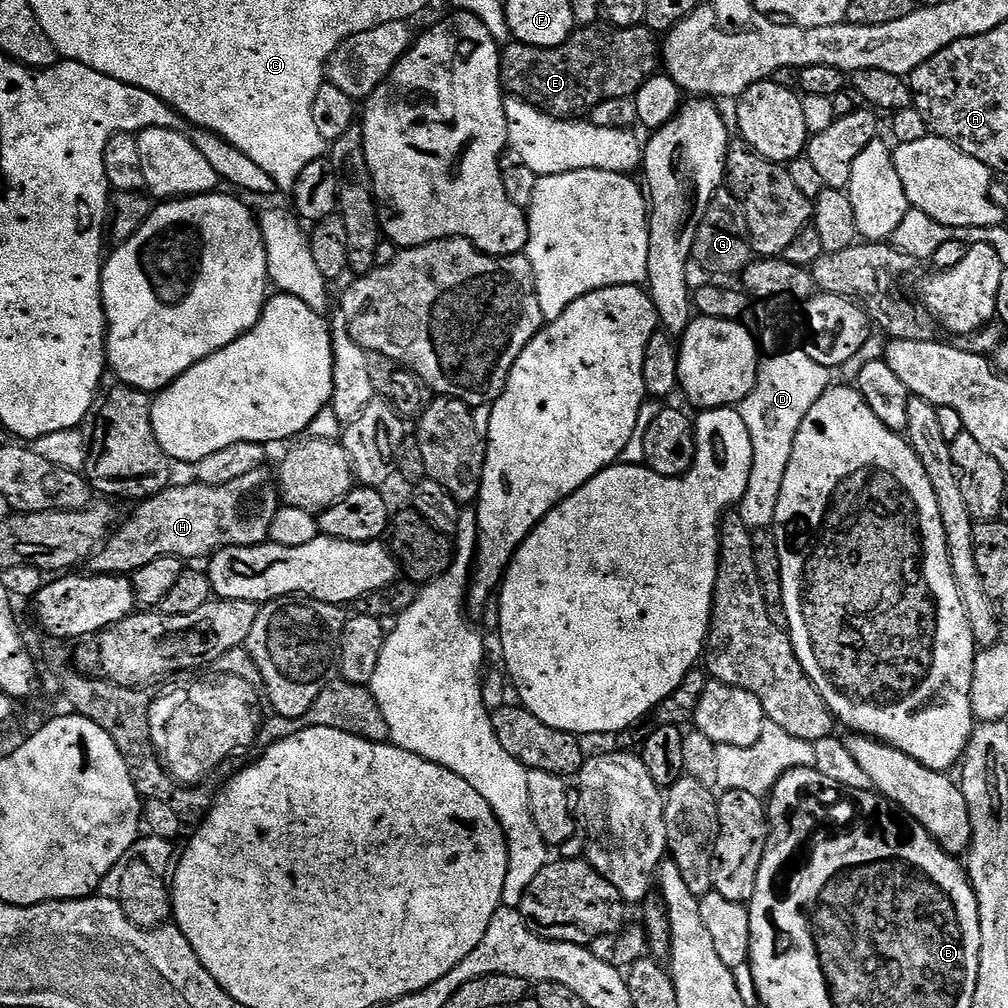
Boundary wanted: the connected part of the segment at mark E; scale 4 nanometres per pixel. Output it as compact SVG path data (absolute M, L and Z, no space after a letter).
M597 22L588 27L577 27L564 44L553 48L505 43L500 54L500 83L509 97L525 100L530 106L559 120L575 120L587 117L592 108L598 106L598 102L606 102L610 98L635 97L637 90L651 76L657 75L661 64L662 44L651 28L616 28L607 22Z

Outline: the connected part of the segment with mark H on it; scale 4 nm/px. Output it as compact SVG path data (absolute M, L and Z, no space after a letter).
M265 466L226 482L226 486L206 486L199 482L169 486L157 496L139 501L128 521L121 523L92 553L91 571L97 576L128 576L154 558L177 556L191 562L199 556L211 557L223 548L252 548L268 540L270 522L282 501L273 469Z

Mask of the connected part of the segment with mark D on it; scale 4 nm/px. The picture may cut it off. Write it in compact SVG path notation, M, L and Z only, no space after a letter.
M796 346L796 348L790 349L789 352L775 352L771 353L773 356L769 360L767 357L761 363L760 373L756 379L754 390L738 406L738 410L742 414L742 422L746 422L746 430L750 430L750 442L754 442L754 466L750 466L750 486L746 486L746 494L740 499L738 511L744 525L753 530L757 528L771 529L774 522L774 514L778 510L778 498L782 494L782 478L786 478L786 466L790 466L790 450L794 446L794 438L798 434L798 426L802 426L802 418L806 418L806 414L810 414L810 406L814 406L814 402L818 402L818 398L822 398L822 394L830 386L830 380L828 380L828 376L830 376L829 368L818 366L818 362L814 362L814 358L810 358L810 354L806 354L803 347Z

